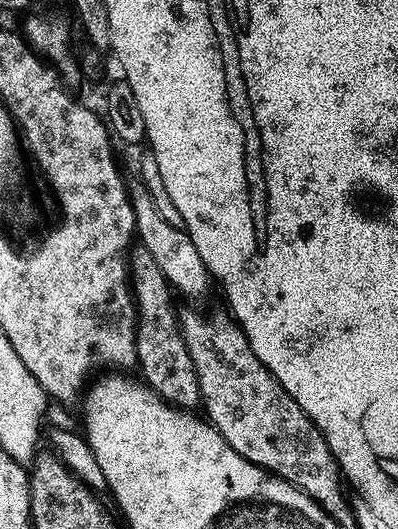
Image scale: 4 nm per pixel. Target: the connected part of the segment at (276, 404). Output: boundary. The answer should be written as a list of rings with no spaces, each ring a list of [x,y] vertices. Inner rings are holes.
[[[191,308],[179,312],[179,325],[185,338],[185,346],[189,346],[189,358],[193,358],[193,370],[197,370],[199,399],[202,411],[207,411],[206,419],[219,431],[221,438],[225,438],[225,442],[229,442],[229,446],[233,446],[233,450],[241,454],[241,458],[251,460],[274,476],[287,480],[302,492],[320,494],[319,492],[337,491],[339,480],[341,484],[339,464],[319,428],[307,417],[305,410],[301,410],[301,406],[297,406],[297,402],[289,398],[285,386],[281,386],[281,382],[277,382],[277,378],[269,374],[261,358],[253,354],[243,329],[226,311],[223,312],[215,312],[212,316],[194,312]]]

